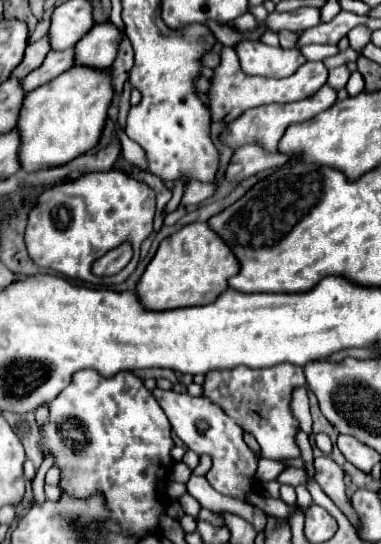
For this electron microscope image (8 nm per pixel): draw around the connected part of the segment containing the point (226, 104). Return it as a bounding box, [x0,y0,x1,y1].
[209,47,327,123]

